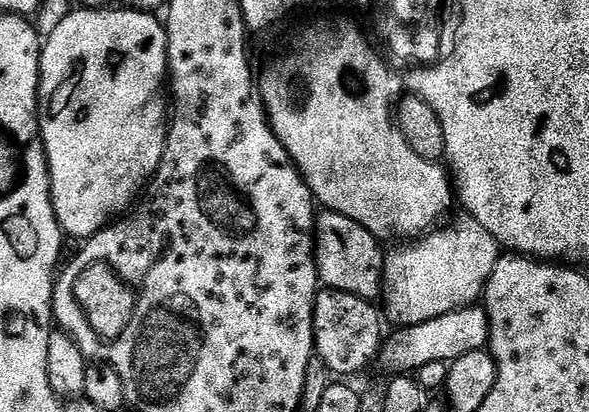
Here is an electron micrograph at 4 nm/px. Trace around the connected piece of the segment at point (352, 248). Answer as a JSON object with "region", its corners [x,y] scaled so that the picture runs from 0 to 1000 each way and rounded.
{"region":[[[565,517],[538,524],[540,570],[537,568],[537,636],[540,675],[548,699],[569,711],[586,711],[615,731],[643,723],[652,697],[652,617],[643,583],[625,566],[608,541],[591,527]]]}

